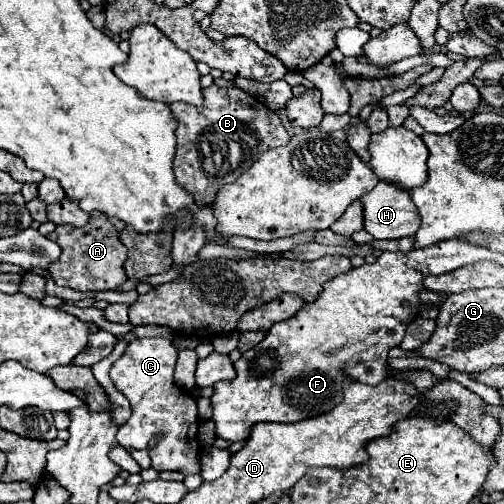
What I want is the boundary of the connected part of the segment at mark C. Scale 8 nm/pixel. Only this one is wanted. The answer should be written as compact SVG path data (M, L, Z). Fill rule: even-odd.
M135 339L127 345L125 353L111 367L111 381L129 399L131 417L119 427L117 441L123 447L147 449L151 457L151 467L155 471L183 471L199 473L199 443L197 443L197 401L183 393L183 389L173 379L173 369L177 361L177 349L169 339ZM161 437L161 441L151 447L149 441Z

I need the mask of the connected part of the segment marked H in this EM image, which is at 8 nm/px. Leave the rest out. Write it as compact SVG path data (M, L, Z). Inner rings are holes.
M381 181L373 191L361 197L361 203L365 213L365 231L371 233L375 239L413 237L421 227L421 219L415 203L411 201L409 193L405 193L405 189L397 189L397 185L385 185L385 181Z

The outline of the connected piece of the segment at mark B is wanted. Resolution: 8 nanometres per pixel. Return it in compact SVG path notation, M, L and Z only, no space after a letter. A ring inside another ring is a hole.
M211 85L211 87L203 89L203 97L205 97L205 101L199 107L193 107L193 105L187 105L187 103L173 103L171 105L171 111L175 113L177 123L179 123L177 131L175 131L177 151L175 151L173 171L175 171L175 177L179 179L179 183L195 197L197 203L211 205L215 201L217 191L223 185L235 183L267 149L287 145L289 135L287 135L277 113L269 111L263 105L255 105L255 101L237 87L225 89L225 87Z

